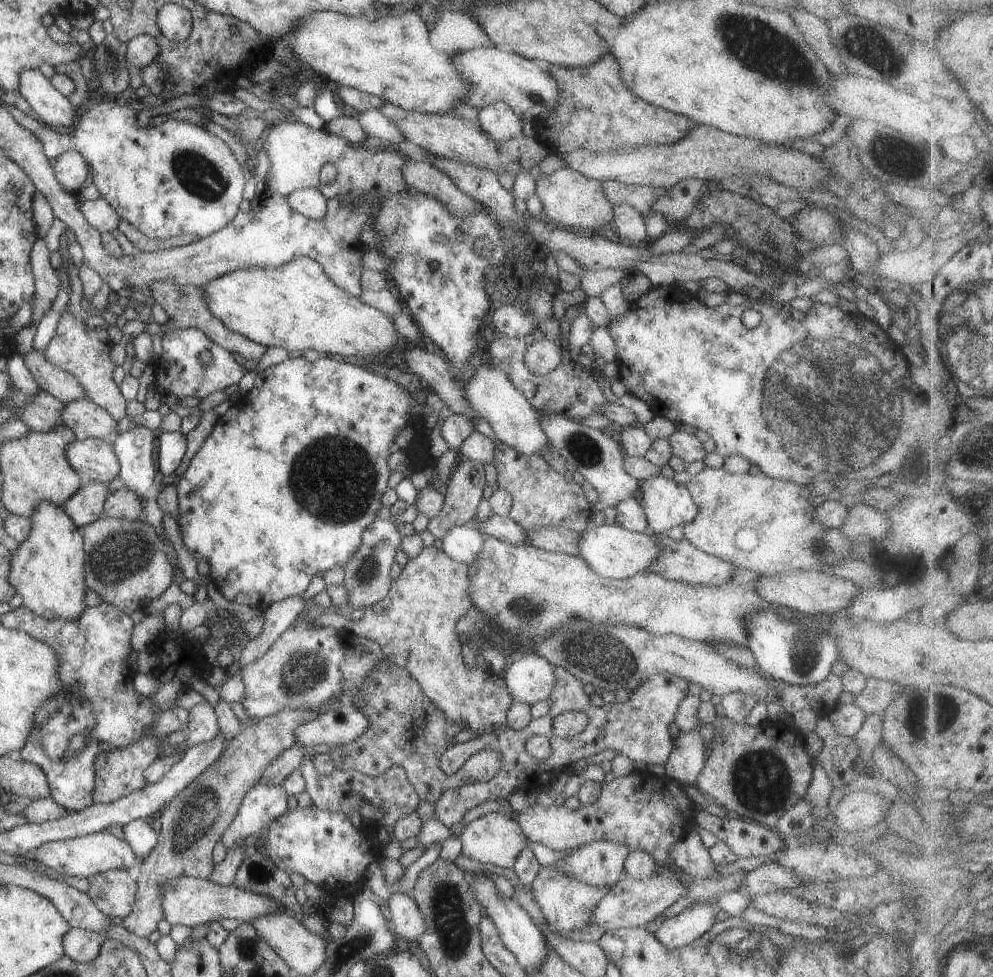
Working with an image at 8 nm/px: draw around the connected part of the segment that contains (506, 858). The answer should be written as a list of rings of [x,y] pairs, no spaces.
[[[490,812],[468,822],[458,836],[462,846],[461,857],[476,860],[480,863],[491,863],[501,868],[515,865],[515,858],[529,846],[529,840],[521,832],[520,826],[512,819],[497,812]]]

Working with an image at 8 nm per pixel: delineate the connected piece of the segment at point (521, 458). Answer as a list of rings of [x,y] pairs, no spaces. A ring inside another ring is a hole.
[[[503,443],[494,446],[492,465],[496,467],[497,486],[506,489],[513,499],[508,517],[523,531],[537,527],[561,527],[582,533],[593,513],[591,504],[569,475],[556,472],[546,461],[538,454],[521,454]]]

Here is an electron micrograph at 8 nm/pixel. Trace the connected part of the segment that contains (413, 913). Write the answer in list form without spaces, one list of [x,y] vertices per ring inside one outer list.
[[[394,893],[388,898],[388,908],[390,910],[390,925],[392,930],[403,938],[403,940],[416,941],[419,934],[424,929],[423,917],[418,906],[412,899],[411,894]]]

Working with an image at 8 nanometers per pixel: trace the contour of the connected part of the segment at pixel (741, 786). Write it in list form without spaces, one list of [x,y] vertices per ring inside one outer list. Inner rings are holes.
[[[716,718],[713,724],[714,735],[706,748],[704,767],[695,777],[693,786],[701,794],[708,794],[715,803],[724,809],[735,811],[740,818],[753,820],[761,825],[775,828],[780,816],[783,816],[797,801],[804,798],[808,784],[812,779],[812,759],[803,746],[801,740],[794,740],[797,732],[795,726],[788,726],[780,720],[766,720],[762,725],[751,726],[744,722],[736,723],[730,718]]]

